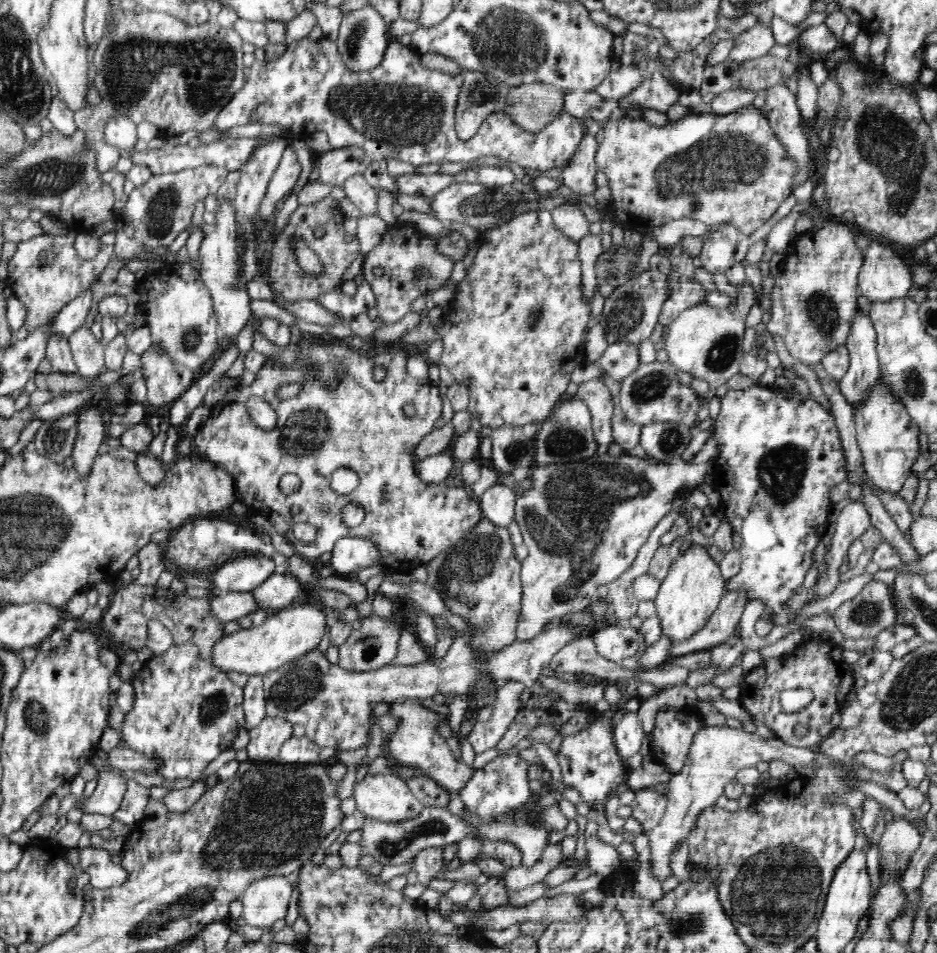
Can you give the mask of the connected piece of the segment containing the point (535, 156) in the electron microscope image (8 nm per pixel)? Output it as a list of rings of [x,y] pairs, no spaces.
[[[323,35],[321,39],[313,41],[310,37],[302,38],[302,40],[296,40],[290,44],[287,44],[287,49],[282,53],[282,56],[274,61],[255,61],[254,64],[250,67],[250,76],[244,84],[244,87],[234,94],[234,97],[224,106],[224,109],[218,114],[218,117],[215,119],[216,129],[218,131],[230,131],[232,128],[251,126],[255,123],[260,124],[269,124],[269,125],[278,125],[284,127],[284,133],[287,133],[291,137],[305,138],[307,135],[312,134],[314,131],[321,131],[326,133],[328,136],[330,145],[332,149],[342,149],[350,146],[358,146],[366,155],[372,159],[381,159],[382,160],[392,160],[392,158],[398,158],[402,162],[408,162],[412,166],[424,166],[424,164],[441,164],[444,162],[474,162],[478,158],[484,158],[484,156],[496,156],[500,160],[505,160],[508,162],[516,162],[522,166],[522,168],[534,168],[536,170],[550,170],[554,166],[562,167],[567,160],[570,160],[570,157],[576,153],[579,143],[582,139],[585,138],[586,126],[578,118],[562,112],[559,117],[549,124],[538,133],[527,132],[519,127],[518,124],[515,124],[504,111],[498,113],[490,114],[483,121],[481,129],[473,138],[469,140],[462,141],[456,132],[456,111],[458,104],[461,103],[461,90],[462,90],[462,79],[461,75],[457,76],[438,76],[436,72],[430,72],[430,70],[424,70],[422,64],[420,64],[420,56],[408,48],[408,46],[402,46],[398,42],[388,42],[388,50],[385,50],[382,63],[376,68],[371,69],[370,71],[352,71],[344,65],[342,57],[340,56],[339,50],[337,49],[336,41],[332,40],[330,36]]]

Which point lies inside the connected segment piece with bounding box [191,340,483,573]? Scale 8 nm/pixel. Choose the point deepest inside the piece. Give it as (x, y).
(362, 424)

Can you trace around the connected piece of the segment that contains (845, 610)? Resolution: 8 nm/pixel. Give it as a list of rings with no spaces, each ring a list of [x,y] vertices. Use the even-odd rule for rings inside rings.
[[[870,582],[853,600],[837,608],[832,619],[846,639],[875,638],[896,624],[894,598],[891,586]]]

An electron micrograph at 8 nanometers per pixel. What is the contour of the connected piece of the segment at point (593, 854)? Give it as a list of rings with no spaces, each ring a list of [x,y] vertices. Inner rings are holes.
[[[590,820],[585,829],[585,848],[587,849],[587,867],[592,873],[604,877],[614,872],[620,866],[621,860],[616,848],[610,843],[604,843],[597,837],[598,825],[595,820]]]

